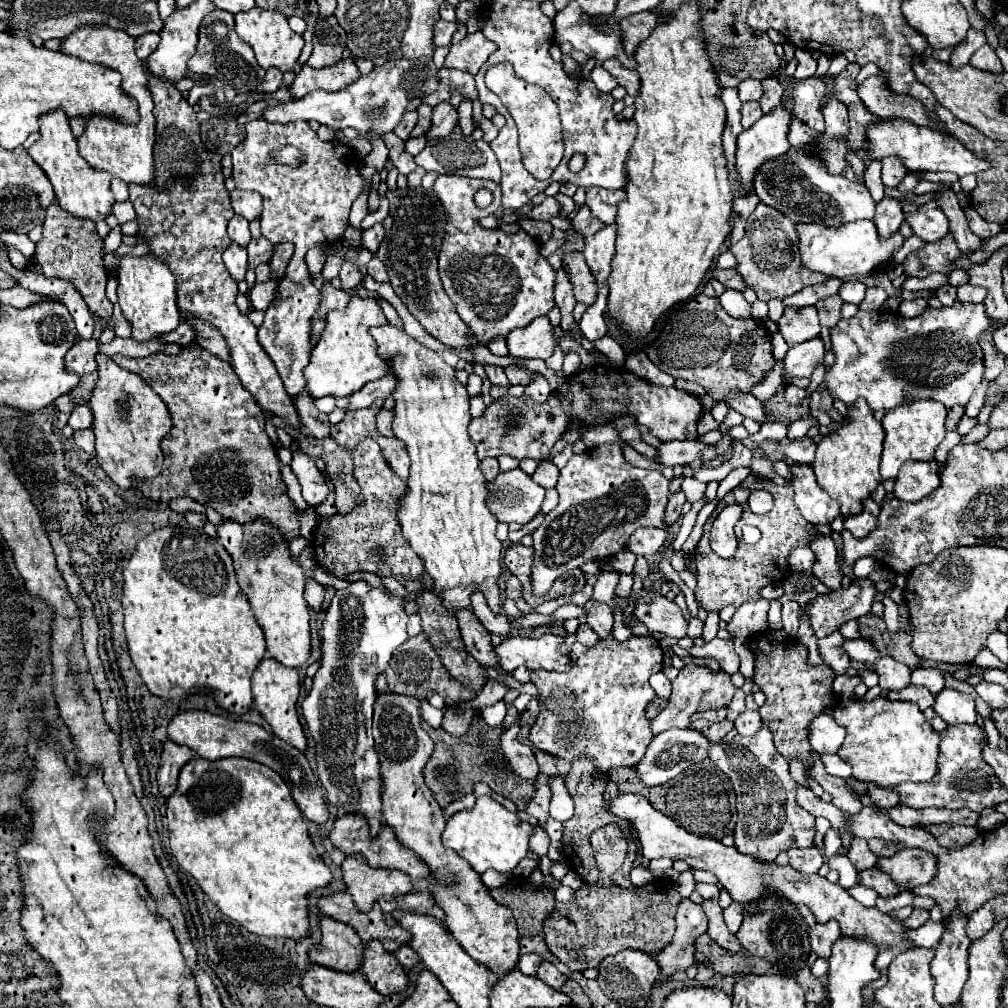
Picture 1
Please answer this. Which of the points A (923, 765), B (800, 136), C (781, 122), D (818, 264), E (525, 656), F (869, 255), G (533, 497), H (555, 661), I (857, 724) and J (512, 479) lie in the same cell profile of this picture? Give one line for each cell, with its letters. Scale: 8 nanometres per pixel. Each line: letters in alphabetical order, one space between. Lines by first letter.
A I
B
C
D F
E H
G J

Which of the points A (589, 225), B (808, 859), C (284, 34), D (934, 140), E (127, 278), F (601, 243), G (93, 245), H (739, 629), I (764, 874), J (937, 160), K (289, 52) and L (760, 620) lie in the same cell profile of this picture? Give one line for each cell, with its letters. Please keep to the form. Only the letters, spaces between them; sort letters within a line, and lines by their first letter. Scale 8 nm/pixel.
A
B
C K
D J
E
F
G
H L
I

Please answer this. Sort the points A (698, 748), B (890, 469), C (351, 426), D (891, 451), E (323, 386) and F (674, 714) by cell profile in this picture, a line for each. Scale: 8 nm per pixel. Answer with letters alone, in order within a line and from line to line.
A
B D
C
E
F

